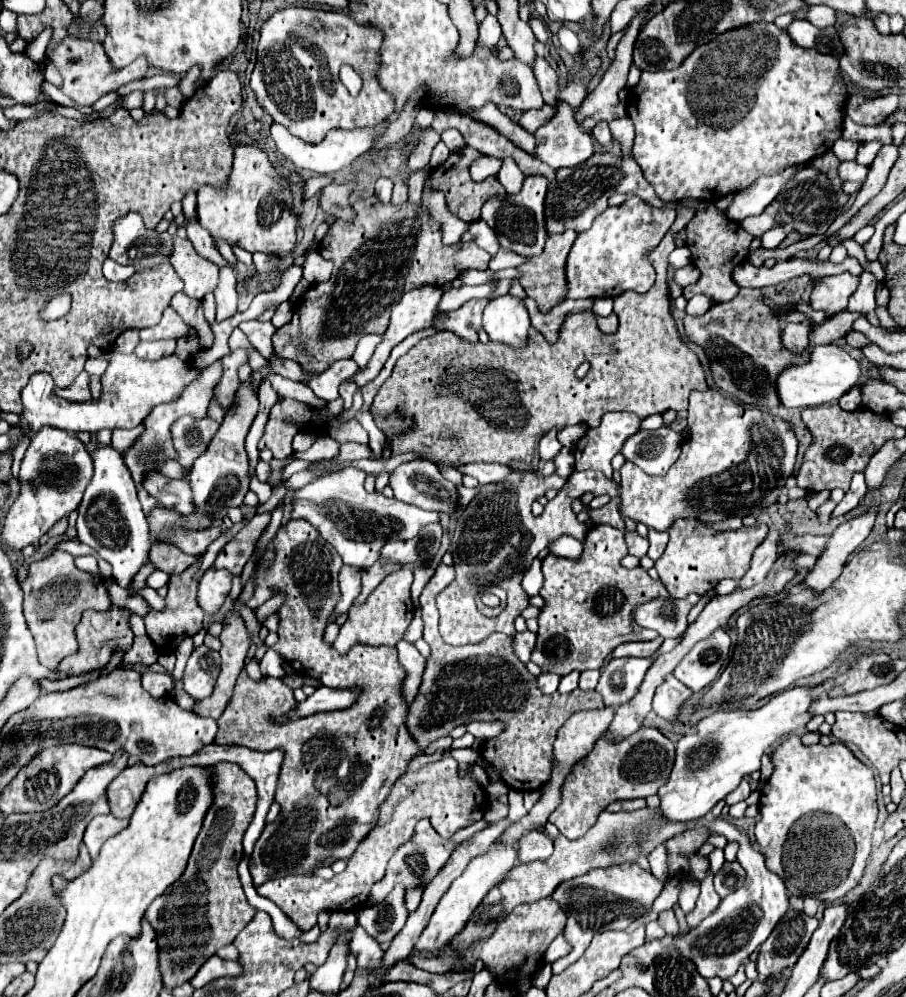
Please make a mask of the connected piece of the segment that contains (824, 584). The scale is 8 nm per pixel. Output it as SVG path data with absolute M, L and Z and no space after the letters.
M876 509L838 525L838 529L830 535L822 555L816 559L814 567L808 571L802 583L814 593L826 591L840 577L840 571L848 561L848 557L852 555L852 551L860 543L864 543L864 539L872 531L874 519L876 519Z

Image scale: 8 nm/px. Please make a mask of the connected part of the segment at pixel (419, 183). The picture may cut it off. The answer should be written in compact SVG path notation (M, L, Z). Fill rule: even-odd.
M426 167L426 169L420 169L412 175L409 181L410 187L408 194L408 200L411 203L416 204L420 202L426 175L428 175L428 167Z

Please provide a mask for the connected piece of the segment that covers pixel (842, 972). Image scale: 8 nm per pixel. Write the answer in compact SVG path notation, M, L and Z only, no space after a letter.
M834 939L830 947L830 955L822 967L822 977L826 981L834 981L834 979L846 977L846 973L852 973L852 967L844 967L844 963L840 963L840 943L836 943Z

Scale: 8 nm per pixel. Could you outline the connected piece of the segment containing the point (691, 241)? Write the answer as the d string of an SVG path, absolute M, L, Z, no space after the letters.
M708 205L700 209L694 215L694 219L686 225L686 231L688 231L686 245L692 251L692 261L702 271L702 277L698 283L684 287L684 297L690 299L698 293L704 293L716 299L718 303L734 299L740 287L732 281L732 269L748 259L748 247L750 247L752 235L746 233L736 221L728 221L716 205Z

